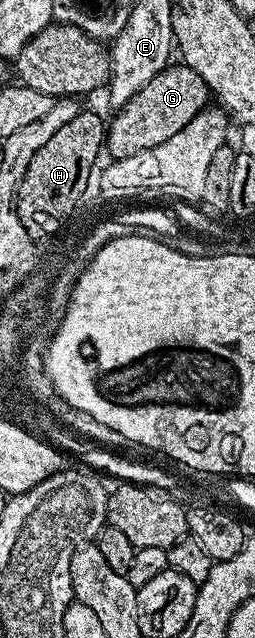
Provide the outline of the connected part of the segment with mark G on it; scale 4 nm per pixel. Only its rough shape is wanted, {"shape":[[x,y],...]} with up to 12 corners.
{"shape":[[171,64],[117,111],[109,157],[172,140],[211,101],[192,68]]}

